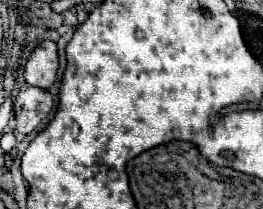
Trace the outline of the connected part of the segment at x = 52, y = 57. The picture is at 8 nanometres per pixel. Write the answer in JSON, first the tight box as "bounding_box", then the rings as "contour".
{"bounding_box":[24,41,58,89],"contour":[[[44,41],[28,57],[24,65],[24,79],[34,87],[48,89],[56,79],[56,71],[58,71],[56,43]]]}

